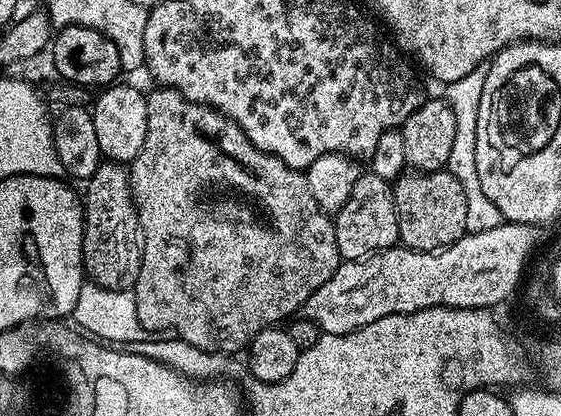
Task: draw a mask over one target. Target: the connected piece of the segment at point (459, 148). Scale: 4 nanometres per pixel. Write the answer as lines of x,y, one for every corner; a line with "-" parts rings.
488,64
475,67
463,75
463,79
455,79
444,86
444,100
448,101
451,111
455,111
455,140
452,144
451,155
447,171
459,179
463,187
463,195
467,195
467,227
466,233
487,232
491,228
499,227
503,222
499,207
487,199
482,185
479,183
479,170
475,163
475,131
479,128
479,99
483,99
483,83
487,83

